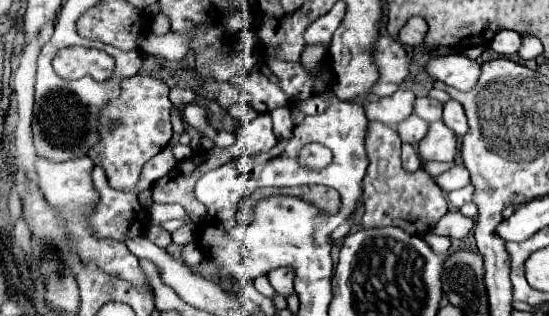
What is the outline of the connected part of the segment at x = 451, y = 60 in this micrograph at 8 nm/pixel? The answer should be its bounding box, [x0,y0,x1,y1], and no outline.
[427,53,481,91]

